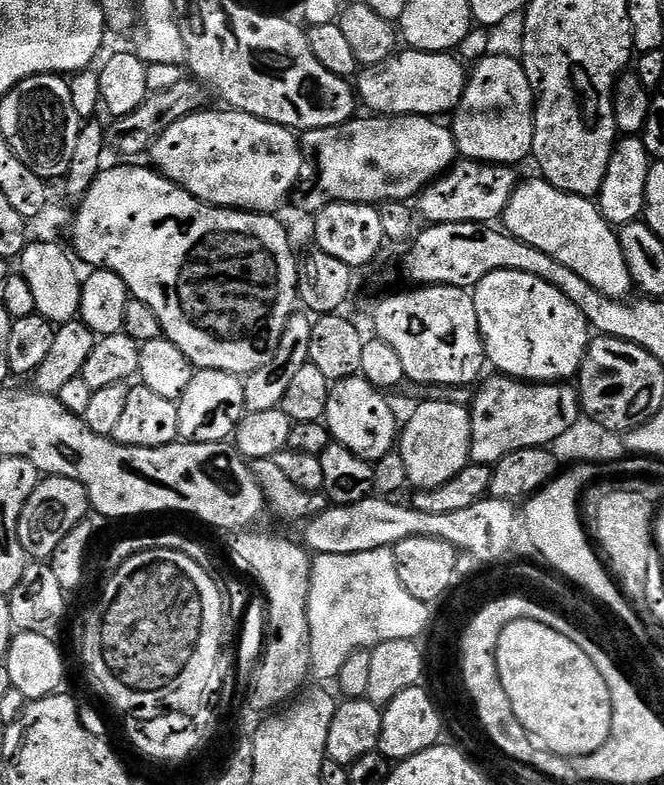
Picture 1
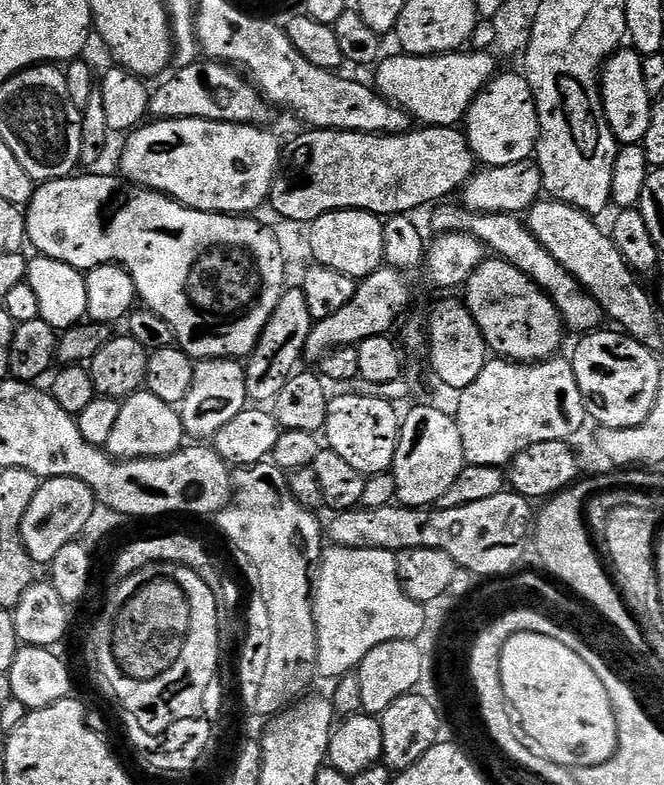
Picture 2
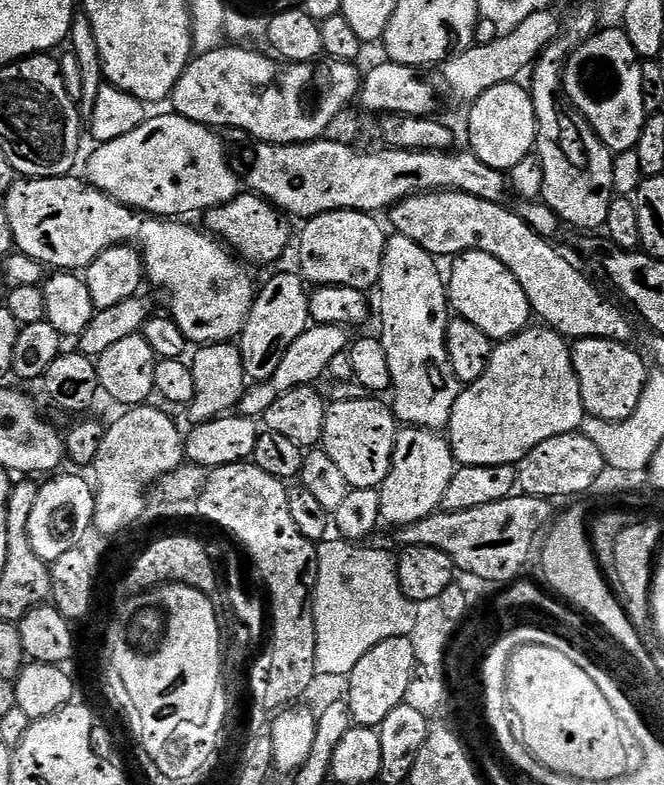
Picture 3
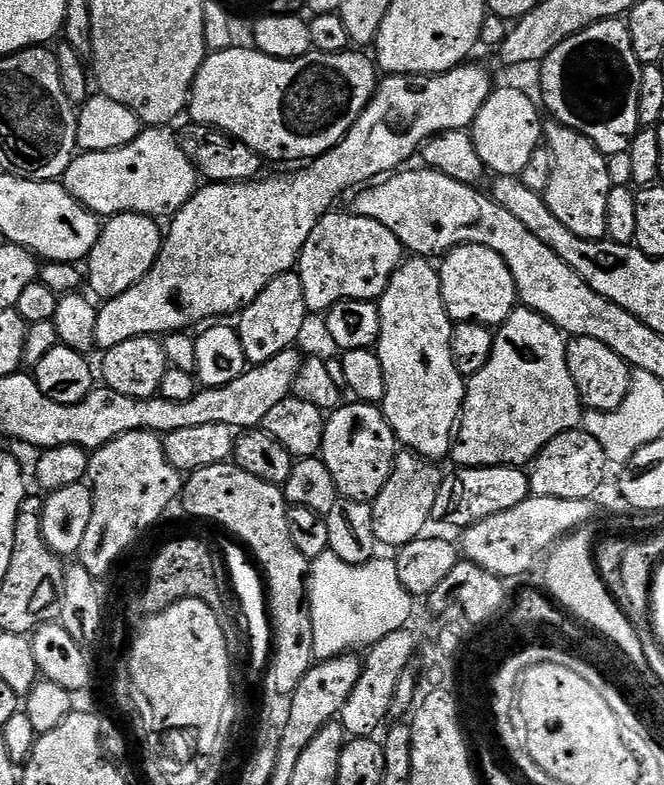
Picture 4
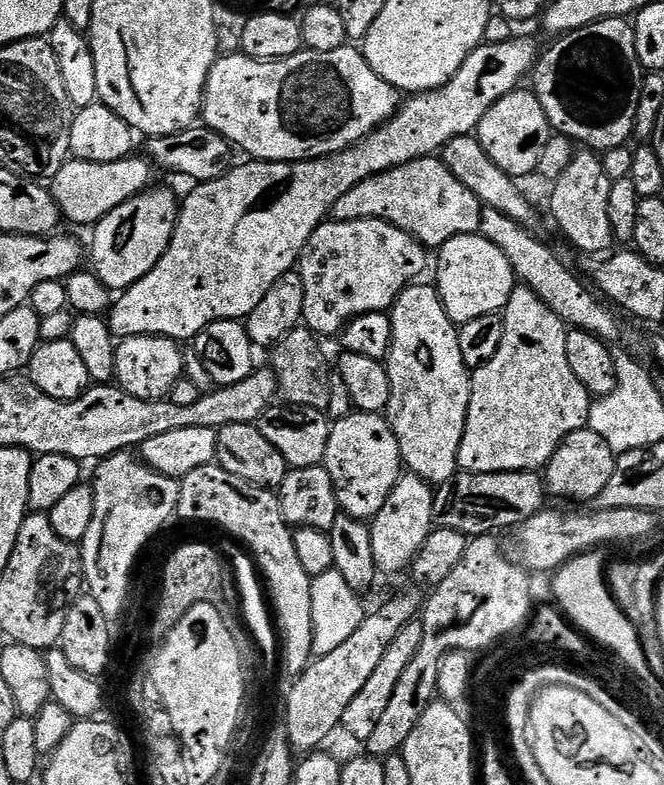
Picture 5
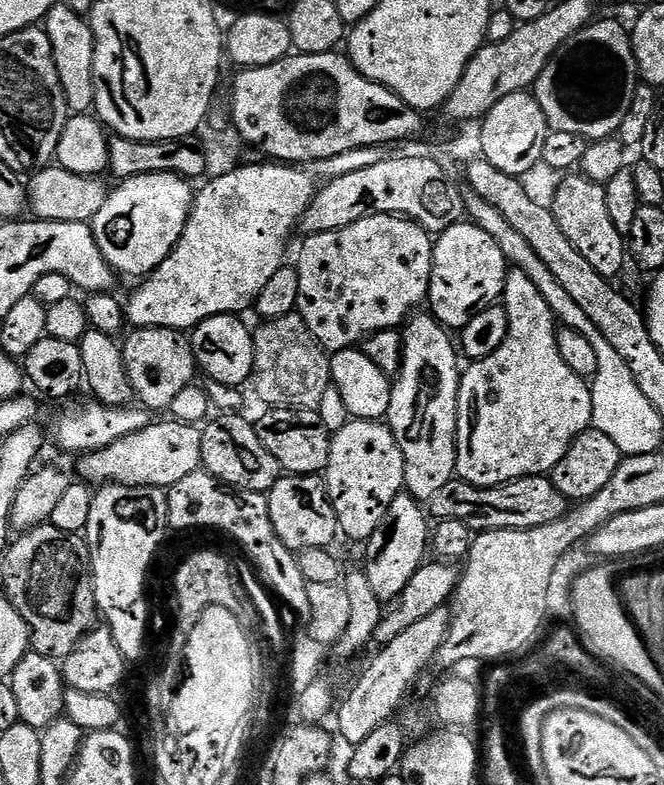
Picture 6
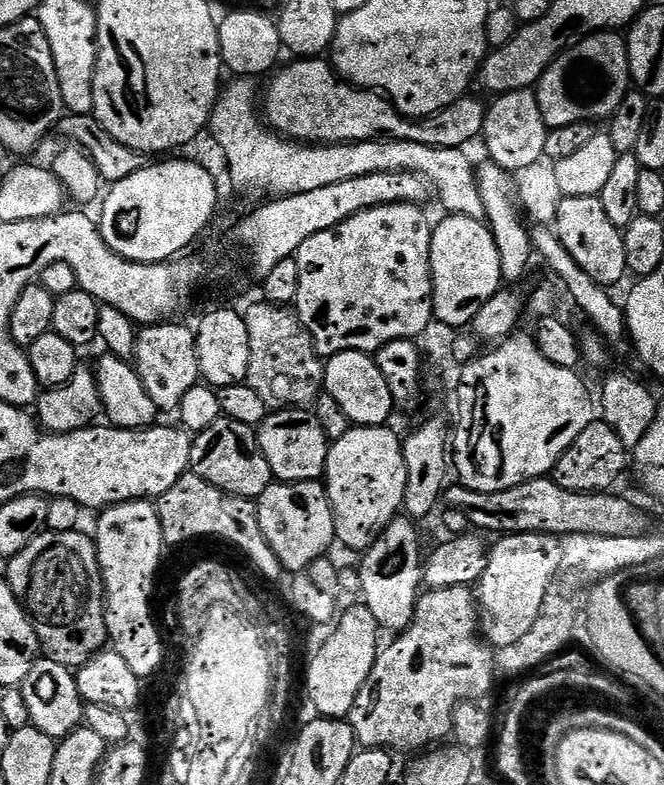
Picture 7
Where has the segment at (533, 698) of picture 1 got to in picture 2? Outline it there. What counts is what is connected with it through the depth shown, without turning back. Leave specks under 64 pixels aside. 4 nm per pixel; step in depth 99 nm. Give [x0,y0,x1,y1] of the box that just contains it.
[500,633,618,768]

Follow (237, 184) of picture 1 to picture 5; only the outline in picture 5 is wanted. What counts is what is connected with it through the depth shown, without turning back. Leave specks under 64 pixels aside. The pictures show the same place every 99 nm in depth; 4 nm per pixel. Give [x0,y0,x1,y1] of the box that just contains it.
[50,154,154,225]

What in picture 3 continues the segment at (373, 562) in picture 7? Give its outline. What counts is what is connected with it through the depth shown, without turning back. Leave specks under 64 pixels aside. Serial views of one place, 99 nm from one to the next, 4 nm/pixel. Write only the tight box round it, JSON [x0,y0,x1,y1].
[380,426,458,529]

